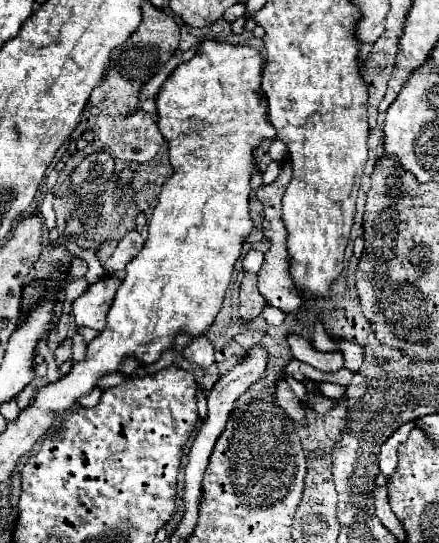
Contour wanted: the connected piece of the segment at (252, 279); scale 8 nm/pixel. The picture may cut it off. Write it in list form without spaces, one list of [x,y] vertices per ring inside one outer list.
[[[244,272],[244,278],[240,282],[240,308],[238,308],[240,320],[246,322],[246,324],[252,322],[254,318],[260,316],[260,312],[262,312],[264,306],[266,306],[266,300],[258,292],[256,274]]]

